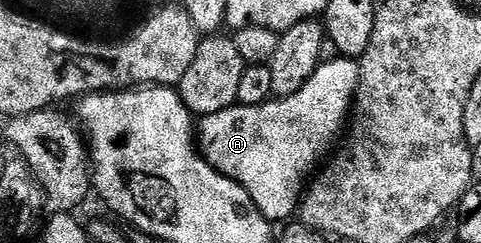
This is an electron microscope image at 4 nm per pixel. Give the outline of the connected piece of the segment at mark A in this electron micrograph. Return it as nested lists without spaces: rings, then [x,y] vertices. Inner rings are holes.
[[[351,57],[327,62],[320,62],[297,93],[272,98],[259,107],[234,105],[198,120],[198,154],[210,167],[241,185],[268,221],[287,221],[296,214],[309,176],[348,122],[359,89],[358,62]]]

